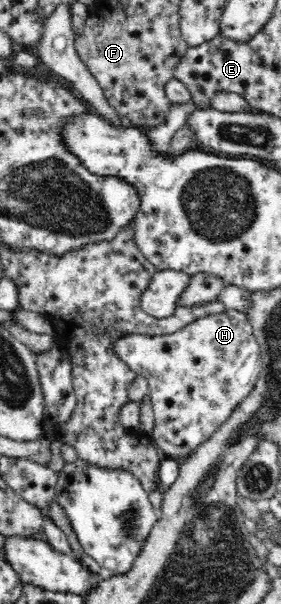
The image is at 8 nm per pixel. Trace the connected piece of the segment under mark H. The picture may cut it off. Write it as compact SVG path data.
M235 309L196 319L182 330L165 335L131 334L114 342L114 353L137 375L146 378L153 406L153 444L164 458L182 462L224 424L234 408L255 387L262 368L261 349L247 315Z

